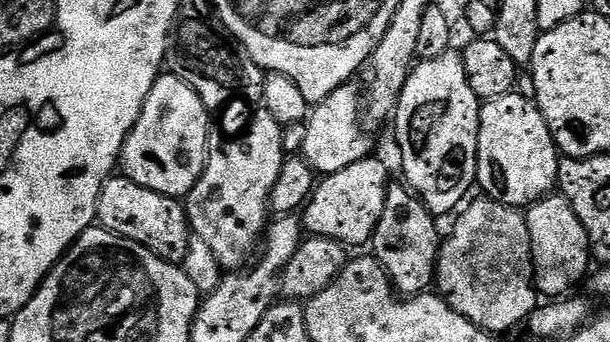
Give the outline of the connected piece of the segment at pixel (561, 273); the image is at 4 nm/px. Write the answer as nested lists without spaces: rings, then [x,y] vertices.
[[[560,193],[546,195],[528,208],[524,215],[523,227],[527,232],[527,246],[533,253],[533,278],[538,292],[542,296],[549,295],[545,297],[568,296],[572,292],[569,290],[581,278],[584,280],[590,270],[591,252],[585,226],[581,224],[579,217],[575,217],[575,209],[571,209],[571,205]]]

